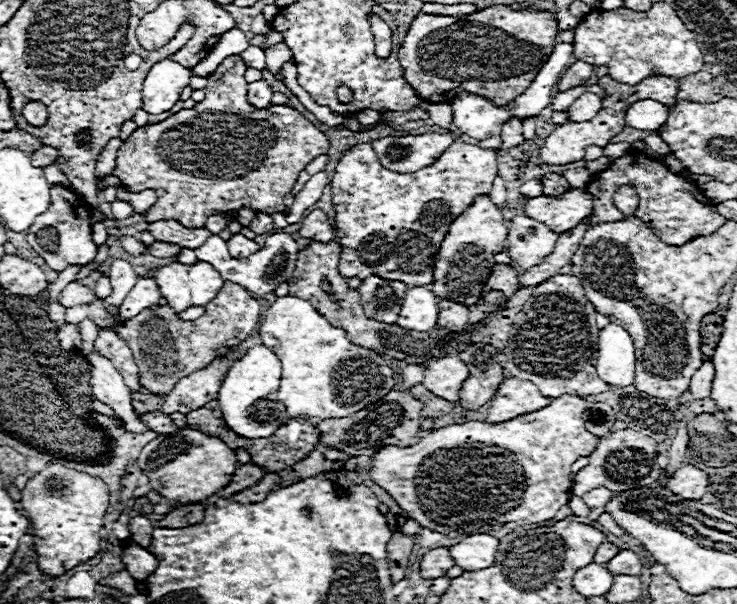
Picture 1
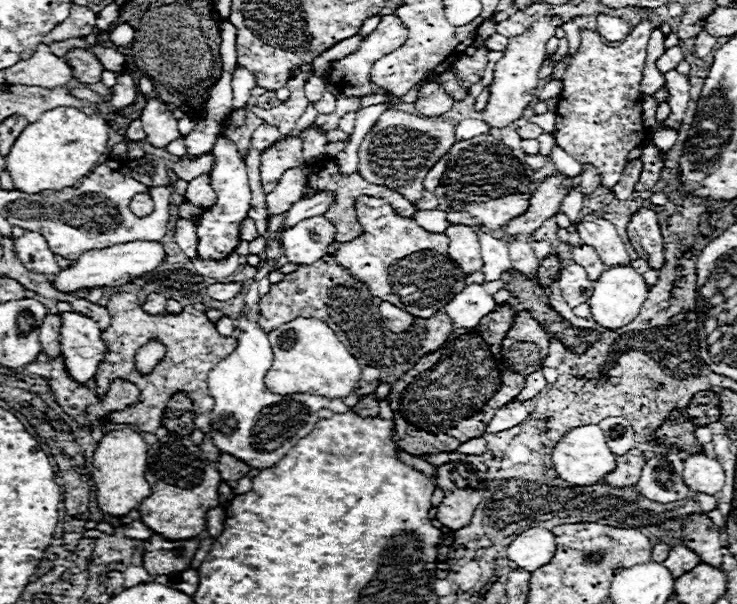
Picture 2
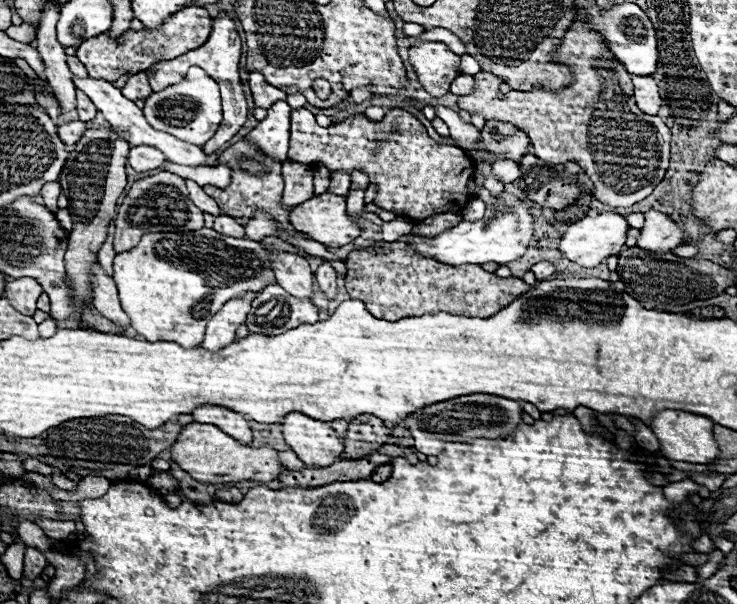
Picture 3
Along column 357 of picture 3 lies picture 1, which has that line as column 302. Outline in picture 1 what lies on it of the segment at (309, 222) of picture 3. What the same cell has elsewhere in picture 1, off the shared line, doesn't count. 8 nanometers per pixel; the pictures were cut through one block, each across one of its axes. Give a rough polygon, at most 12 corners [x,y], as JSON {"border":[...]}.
{"border":[[322,210],[302,220],[298,234],[314,242],[334,240],[334,226]]}

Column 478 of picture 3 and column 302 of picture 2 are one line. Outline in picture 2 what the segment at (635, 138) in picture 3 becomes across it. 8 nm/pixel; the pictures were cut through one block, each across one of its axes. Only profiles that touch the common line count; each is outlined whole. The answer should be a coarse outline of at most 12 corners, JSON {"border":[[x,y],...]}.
{"border":[[312,74],[290,78],[290,98],[272,110],[251,108],[280,134],[296,126],[300,114],[310,104],[304,84]]}

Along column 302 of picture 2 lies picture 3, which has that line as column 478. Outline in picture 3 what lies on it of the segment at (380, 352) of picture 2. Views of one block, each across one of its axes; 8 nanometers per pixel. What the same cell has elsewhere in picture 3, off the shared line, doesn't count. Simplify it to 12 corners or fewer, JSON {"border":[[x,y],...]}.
{"border":[[372,242],[346,258],[368,312],[492,316],[532,290],[482,266],[444,266]]}

